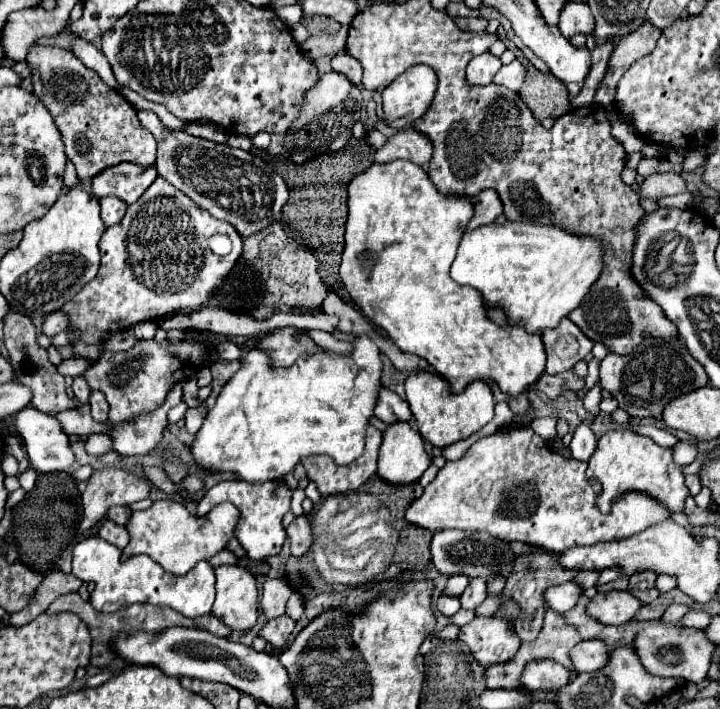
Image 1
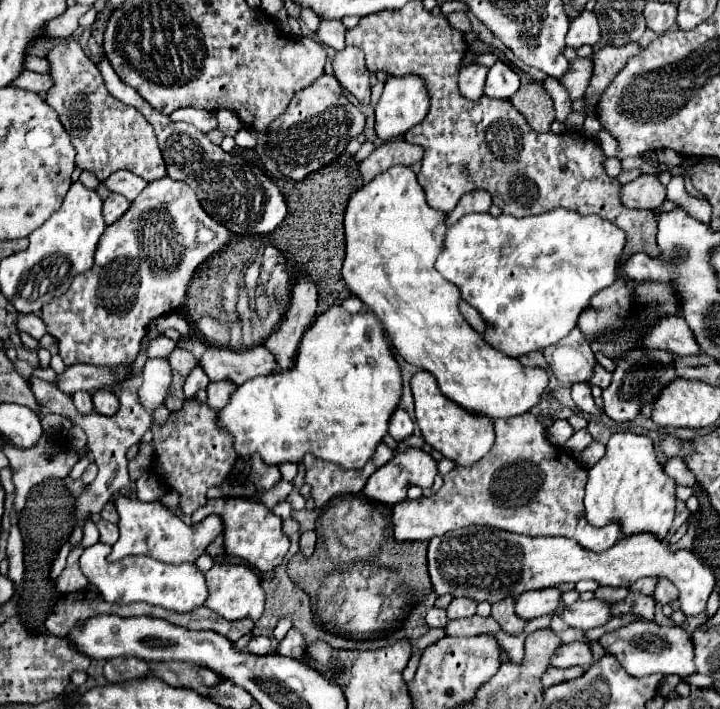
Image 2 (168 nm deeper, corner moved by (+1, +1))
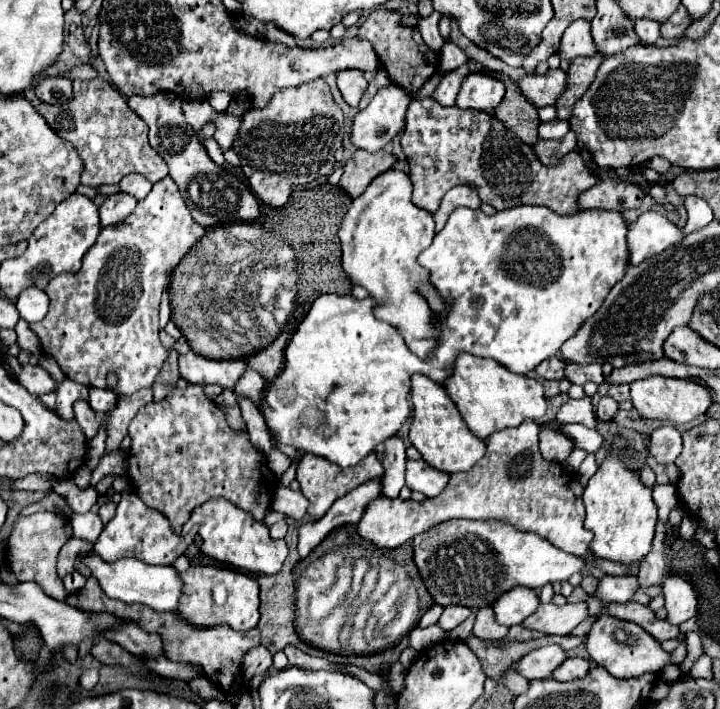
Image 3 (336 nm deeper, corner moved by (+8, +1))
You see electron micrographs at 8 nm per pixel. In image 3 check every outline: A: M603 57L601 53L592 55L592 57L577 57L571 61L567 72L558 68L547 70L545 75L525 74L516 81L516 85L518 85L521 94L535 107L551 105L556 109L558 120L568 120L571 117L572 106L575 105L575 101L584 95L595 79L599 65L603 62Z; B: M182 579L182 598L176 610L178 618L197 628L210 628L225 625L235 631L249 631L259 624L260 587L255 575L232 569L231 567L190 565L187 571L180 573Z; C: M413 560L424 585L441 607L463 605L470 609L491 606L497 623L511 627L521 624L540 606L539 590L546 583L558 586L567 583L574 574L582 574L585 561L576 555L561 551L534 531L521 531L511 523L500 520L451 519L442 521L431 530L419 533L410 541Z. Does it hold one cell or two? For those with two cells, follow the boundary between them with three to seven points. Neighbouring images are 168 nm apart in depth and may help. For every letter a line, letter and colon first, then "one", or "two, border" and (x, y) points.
A: two, border (566, 72), (566, 85), (553, 105)
B: one
C: two, border (538, 591), (526, 586), (513, 586), (499, 595), (489, 605)

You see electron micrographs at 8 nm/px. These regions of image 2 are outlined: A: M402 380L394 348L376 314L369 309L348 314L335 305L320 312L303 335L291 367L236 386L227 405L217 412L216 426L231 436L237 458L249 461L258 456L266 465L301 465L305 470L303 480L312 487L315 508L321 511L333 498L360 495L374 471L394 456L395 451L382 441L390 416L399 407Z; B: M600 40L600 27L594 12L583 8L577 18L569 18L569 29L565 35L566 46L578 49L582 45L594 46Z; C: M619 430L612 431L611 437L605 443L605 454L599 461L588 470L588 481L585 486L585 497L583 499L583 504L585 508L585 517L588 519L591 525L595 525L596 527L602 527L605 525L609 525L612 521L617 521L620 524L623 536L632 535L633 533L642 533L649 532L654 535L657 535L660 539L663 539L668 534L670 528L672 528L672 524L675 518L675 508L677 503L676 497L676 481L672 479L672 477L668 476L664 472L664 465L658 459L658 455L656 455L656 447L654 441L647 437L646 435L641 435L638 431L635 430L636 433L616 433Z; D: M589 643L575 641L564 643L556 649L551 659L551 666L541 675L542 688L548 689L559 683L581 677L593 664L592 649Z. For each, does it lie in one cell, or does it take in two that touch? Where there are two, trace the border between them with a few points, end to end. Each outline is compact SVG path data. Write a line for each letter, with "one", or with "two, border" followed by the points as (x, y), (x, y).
A: two, border (381, 441), (359, 468), (345, 468), (310, 453), (302, 458), (301, 465)
B: one
C: one
D: two, border (551, 666), (569, 667), (579, 665), (585, 669)

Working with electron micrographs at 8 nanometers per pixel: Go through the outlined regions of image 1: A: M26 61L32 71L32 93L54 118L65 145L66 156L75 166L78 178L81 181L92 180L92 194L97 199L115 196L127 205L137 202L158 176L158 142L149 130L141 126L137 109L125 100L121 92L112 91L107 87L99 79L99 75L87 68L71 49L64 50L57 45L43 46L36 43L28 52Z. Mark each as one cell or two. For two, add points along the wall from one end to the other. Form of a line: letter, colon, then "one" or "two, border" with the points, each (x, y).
A: two, border (155, 167), (141, 167), (134, 163), (121, 162), (106, 167), (92, 179)

